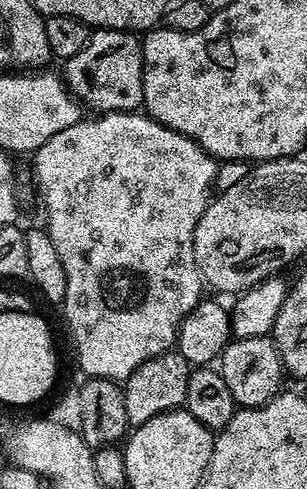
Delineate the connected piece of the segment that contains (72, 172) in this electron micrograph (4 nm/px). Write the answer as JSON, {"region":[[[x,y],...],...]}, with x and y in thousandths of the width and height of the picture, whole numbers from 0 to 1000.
{"region":[[[466,227],[345,229],[296,241],[303,245],[264,241],[241,258],[215,258],[215,266],[189,266],[176,282],[137,290],[130,305],[101,321],[104,360],[117,366],[117,384],[143,415],[143,442],[156,448],[153,479],[176,495],[176,511],[189,511],[189,528],[202,528],[202,544],[215,552],[215,609],[202,636],[235,677],[235,695],[248,701],[248,736],[277,761],[277,771],[401,781],[423,765],[436,765],[436,757],[450,757],[450,748],[463,748],[463,740],[531,720],[564,718],[586,663],[658,613],[658,566],[632,528],[632,470],[694,399],[691,374],[704,368],[710,329],[606,274],[518,254]]]}

